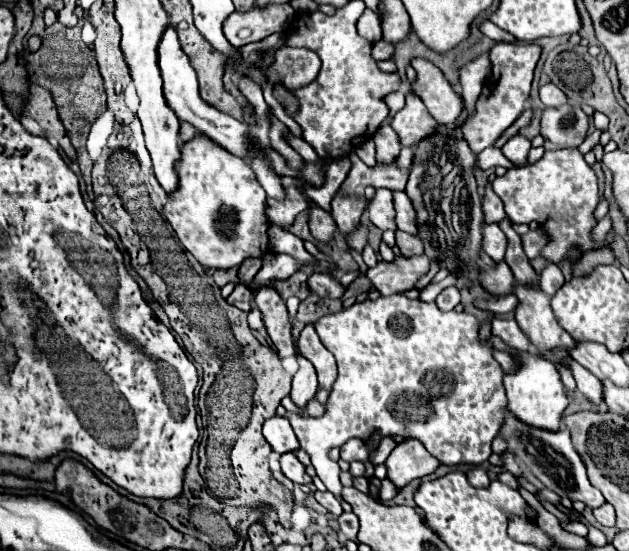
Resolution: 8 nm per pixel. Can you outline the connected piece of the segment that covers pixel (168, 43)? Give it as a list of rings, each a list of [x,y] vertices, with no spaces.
[[[168,26],[168,32],[164,32],[162,40],[160,40],[160,48],[158,48],[158,56],[160,56],[160,72],[162,72],[162,80],[164,80],[164,96],[168,100],[168,106],[176,112],[176,116],[180,120],[186,120],[190,122],[194,128],[198,128],[200,132],[208,134],[216,144],[224,146],[228,152],[232,152],[234,156],[240,156],[240,158],[246,158],[252,150],[252,134],[255,135],[259,142],[265,147],[270,146],[269,126],[265,122],[258,122],[256,125],[251,126],[248,130],[246,122],[238,122],[234,120],[232,116],[228,114],[222,114],[220,110],[212,108],[210,104],[206,104],[200,94],[198,94],[198,80],[196,80],[196,72],[194,68],[190,66],[190,60],[188,56],[182,52],[180,48],[180,42],[178,42],[178,36],[174,32],[172,26]]]

